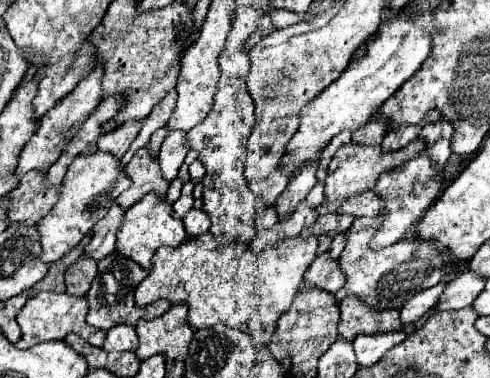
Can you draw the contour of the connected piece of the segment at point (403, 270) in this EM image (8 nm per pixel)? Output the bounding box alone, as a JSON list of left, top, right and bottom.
[335,216,443,312]

